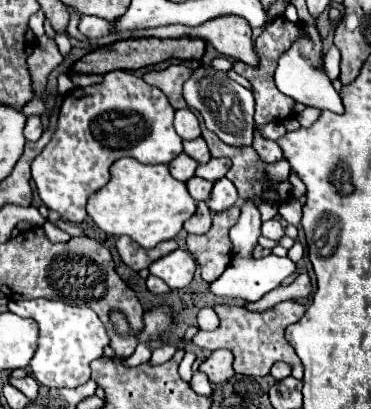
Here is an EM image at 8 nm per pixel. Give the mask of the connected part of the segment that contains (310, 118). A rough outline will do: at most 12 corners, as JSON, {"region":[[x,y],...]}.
{"region":[[304,108],[297,119],[304,128],[318,120],[320,110]]}

